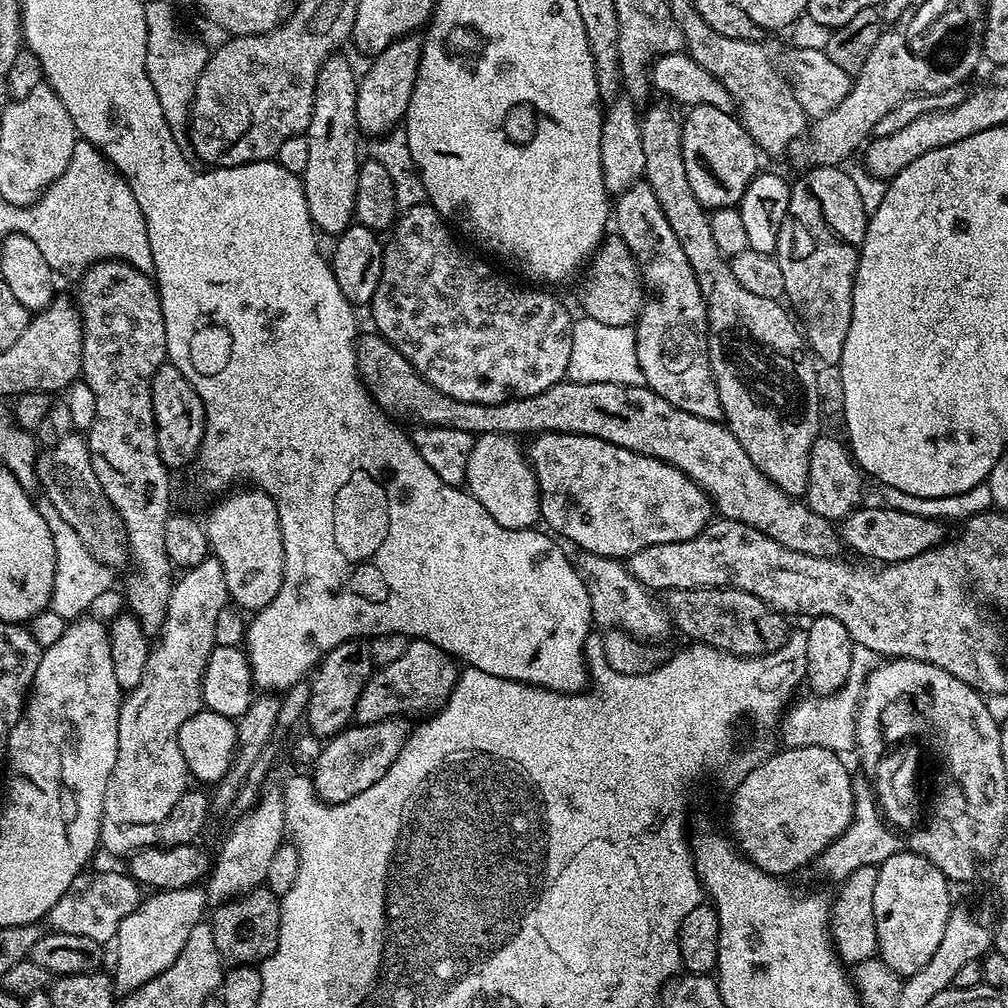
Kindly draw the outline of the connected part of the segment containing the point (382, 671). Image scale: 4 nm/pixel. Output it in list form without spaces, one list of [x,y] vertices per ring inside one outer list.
[[[409,639],[402,658],[377,667],[356,703],[355,723],[373,724],[389,718],[412,718],[415,712],[435,709],[447,700],[458,675],[457,661],[425,640]]]

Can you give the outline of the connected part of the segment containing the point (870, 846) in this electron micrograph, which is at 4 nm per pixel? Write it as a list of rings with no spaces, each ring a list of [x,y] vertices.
[[[853,775],[852,789],[856,799],[856,815],[853,816],[847,830],[834,843],[826,846],[826,850],[818,857],[821,874],[829,876],[830,879],[836,880],[835,882],[847,880],[850,874],[854,874],[854,870],[858,870],[862,866],[871,864],[878,866],[898,851],[895,836],[897,833],[889,827],[881,815],[876,793],[873,792],[873,785],[870,783],[869,777]]]

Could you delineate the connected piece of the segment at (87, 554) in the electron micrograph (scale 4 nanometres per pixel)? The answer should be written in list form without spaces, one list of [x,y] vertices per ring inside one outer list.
[[[43,498],[35,501],[36,509],[42,514],[46,526],[50,526],[50,534],[54,538],[54,558],[56,559],[56,569],[54,570],[54,590],[52,591],[52,602],[50,609],[67,622],[79,620],[85,615],[84,612],[99,596],[104,596],[112,588],[117,573],[109,568],[94,555],[74,534],[70,528],[70,522],[54,510],[54,506],[49,500]]]

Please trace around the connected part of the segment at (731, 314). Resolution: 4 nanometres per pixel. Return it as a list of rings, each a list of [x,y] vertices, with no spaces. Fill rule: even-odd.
[[[664,104],[644,108],[642,112],[642,151],[646,153],[643,179],[654,190],[654,198],[658,198],[658,206],[662,206],[666,222],[670,222],[670,230],[674,230],[674,238],[678,238],[682,250],[686,250],[686,258],[698,278],[698,286],[708,307],[708,357],[724,411],[723,423],[728,425],[734,438],[742,442],[742,450],[750,454],[750,462],[754,462],[754,466],[758,466],[758,470],[762,470],[762,474],[766,474],[766,478],[774,482],[778,490],[793,498],[803,497],[808,481],[810,450],[822,432],[817,365],[806,347],[793,313],[780,300],[764,298],[746,290],[734,278],[731,263],[721,256],[718,246],[714,246],[714,234],[708,221],[709,209],[701,206],[698,198],[694,198],[694,190],[690,190],[690,182],[686,178],[686,162],[682,158],[681,121],[678,116],[676,120],[675,114],[667,108],[669,105]]]

